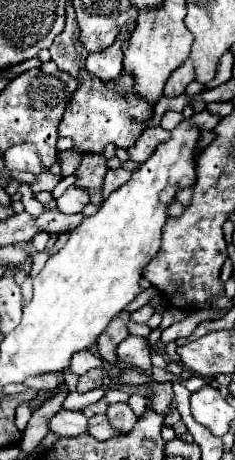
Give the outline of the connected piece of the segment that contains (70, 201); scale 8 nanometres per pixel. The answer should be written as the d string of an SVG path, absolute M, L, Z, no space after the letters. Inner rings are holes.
M69 187L59 199L57 199L57 209L65 213L77 213L83 211L83 207L89 203L89 193L79 187Z

